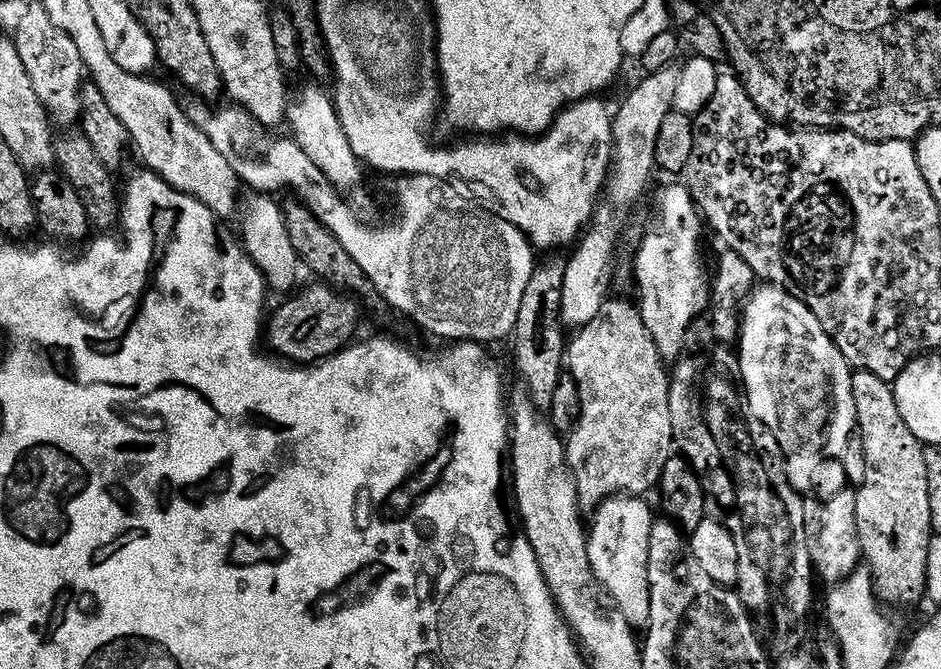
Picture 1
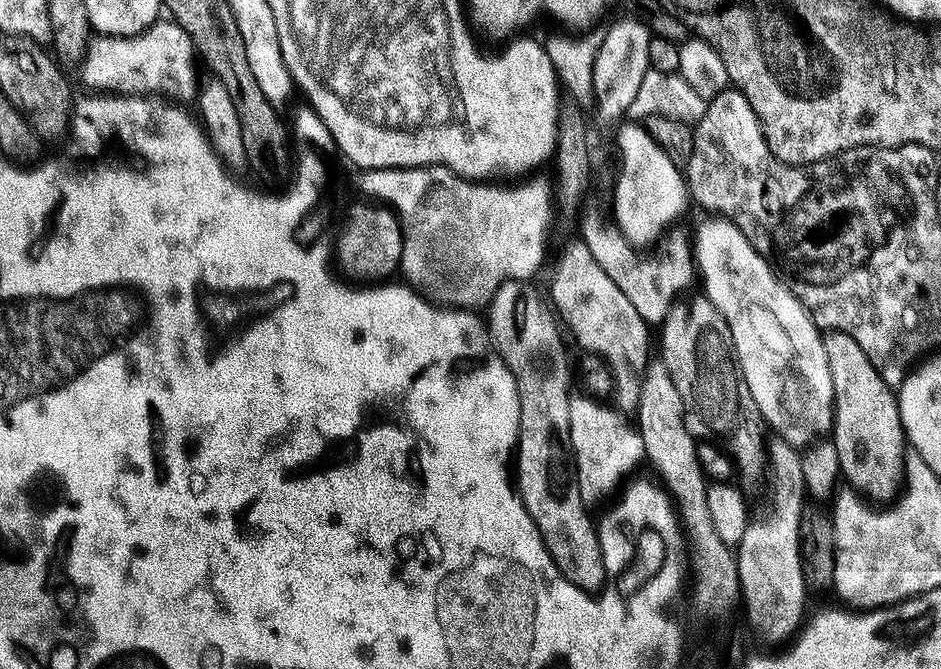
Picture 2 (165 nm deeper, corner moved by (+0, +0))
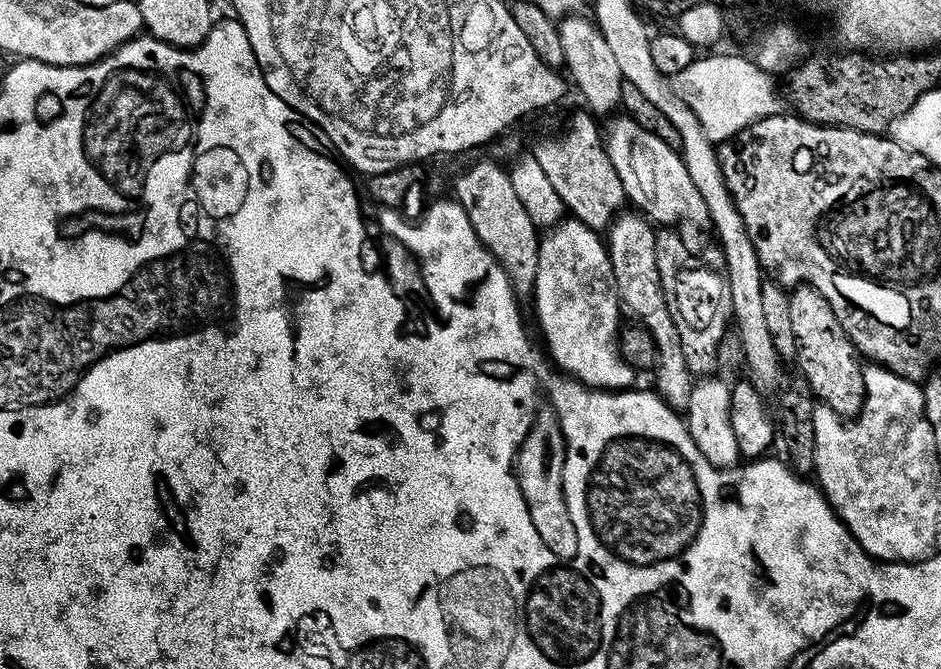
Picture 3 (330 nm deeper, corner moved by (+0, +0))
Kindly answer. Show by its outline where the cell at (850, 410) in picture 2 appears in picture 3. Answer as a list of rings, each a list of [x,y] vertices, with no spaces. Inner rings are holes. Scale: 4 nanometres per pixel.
[[[801,286],[791,289],[788,301],[790,302],[790,322],[794,322],[794,338],[798,342],[798,354],[794,361],[798,366],[799,375],[807,380],[812,387],[812,395],[819,403],[830,406],[842,417],[855,418],[860,415],[860,407],[864,404],[864,369],[861,357],[858,355],[852,339],[842,330],[842,322],[834,314],[832,304],[826,302],[818,290]]]

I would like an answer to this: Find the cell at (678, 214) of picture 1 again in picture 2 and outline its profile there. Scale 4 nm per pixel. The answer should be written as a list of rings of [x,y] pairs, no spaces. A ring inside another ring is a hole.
[[[643,123],[624,124],[616,132],[616,152],[620,155],[620,165],[616,168],[616,185],[612,188],[612,212],[614,223],[626,239],[637,246],[650,246],[654,240],[661,239],[660,231],[667,224],[672,224],[684,212],[684,207],[690,204],[688,186],[685,173],[681,165],[670,162],[662,146],[650,138],[650,134],[644,128]]]

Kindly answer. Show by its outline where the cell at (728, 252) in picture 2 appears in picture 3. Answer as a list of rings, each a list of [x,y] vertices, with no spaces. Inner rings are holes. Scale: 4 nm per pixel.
[[[620,114],[616,118],[606,128],[606,147],[610,162],[614,162],[614,170],[618,170],[618,178],[622,178],[622,190],[627,203],[656,226],[676,226],[680,220],[680,237],[685,244],[695,245],[700,231],[709,227],[710,219],[706,202],[702,194],[698,194],[698,186],[694,186],[694,181],[686,171],[684,157],[677,149],[662,142],[662,138],[638,126],[631,116]]]

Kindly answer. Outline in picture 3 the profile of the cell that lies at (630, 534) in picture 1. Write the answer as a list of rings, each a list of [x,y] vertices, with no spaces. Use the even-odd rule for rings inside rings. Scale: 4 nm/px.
[[[564,218],[555,226],[547,229],[541,235],[540,249],[538,250],[538,274],[536,275],[536,286],[534,289],[534,301],[536,300],[536,320],[540,323],[540,332],[544,335],[544,340],[548,343],[548,352],[552,355],[552,360],[561,368],[561,373],[567,374],[571,379],[580,381],[581,384],[587,384],[593,390],[628,390],[633,387],[632,384],[638,379],[638,373],[635,368],[624,361],[620,354],[620,345],[618,343],[618,333],[622,327],[622,313],[620,311],[620,299],[616,293],[616,283],[612,273],[612,263],[608,257],[608,250],[601,233],[594,228],[587,228],[581,220],[575,218]]]

